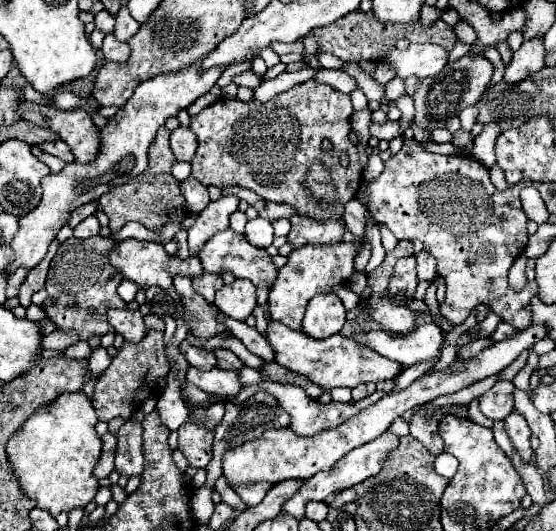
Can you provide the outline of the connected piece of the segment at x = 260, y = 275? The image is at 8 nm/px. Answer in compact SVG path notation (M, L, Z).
M225 229L223 233L215 233L215 237L211 237L211 241L207 241L207 245L203 245L203 249L197 255L201 259L201 265L205 271L209 273L225 273L231 271L235 277L243 277L253 281L255 285L267 285L271 287L271 283L275 281L275 265L271 263L271 257L267 255L265 249L253 247L245 235L235 233L233 229Z

